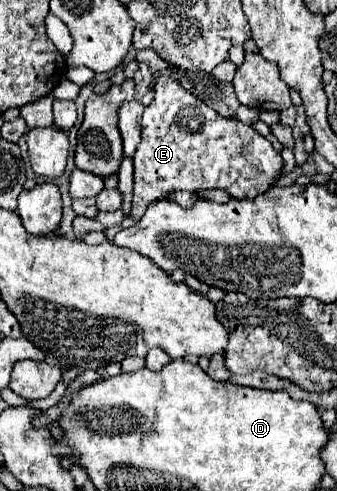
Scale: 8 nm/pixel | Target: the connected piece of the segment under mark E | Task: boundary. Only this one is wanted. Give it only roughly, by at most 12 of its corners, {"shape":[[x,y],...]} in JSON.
{"shape":[[157,77],[133,157],[133,221],[173,191],[265,193],[263,135]]}

